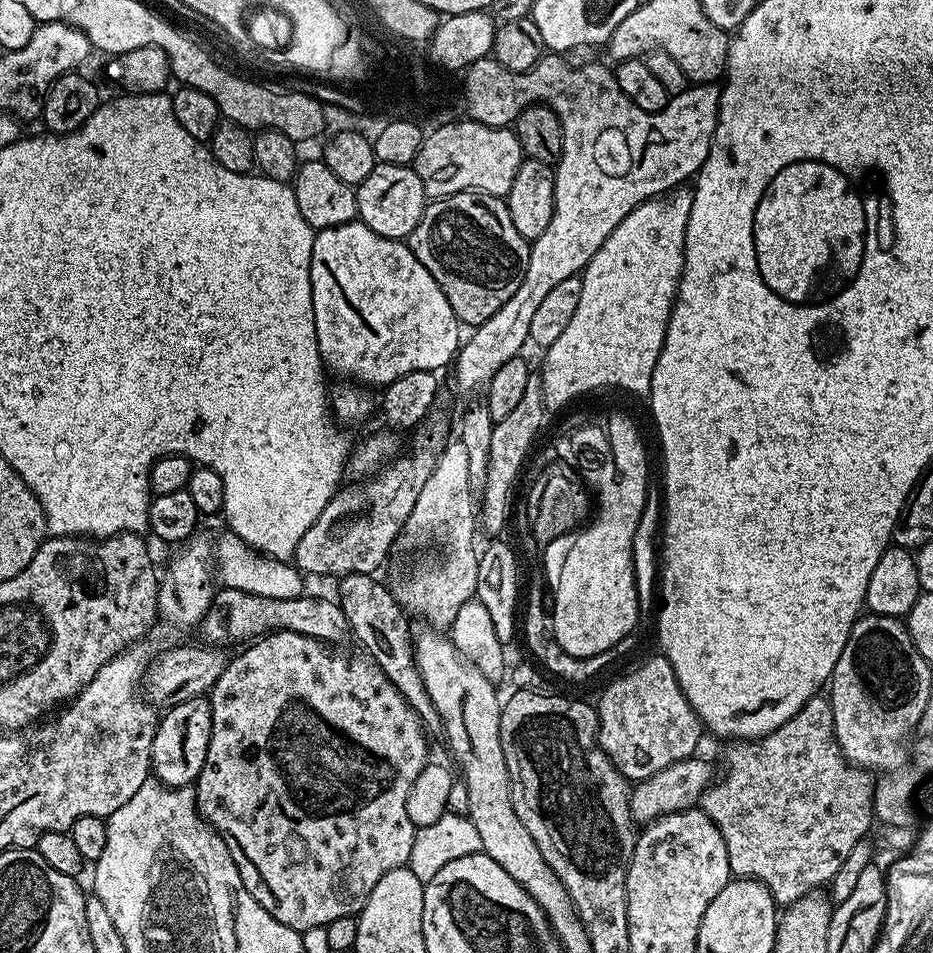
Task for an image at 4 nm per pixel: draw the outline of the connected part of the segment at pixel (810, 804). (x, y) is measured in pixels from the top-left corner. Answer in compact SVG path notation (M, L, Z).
M813 702L802 706L802 710L798 710L798 714L794 714L794 718L790 718L790 722L778 726L778 730L761 736L758 740L737 740L729 743L728 749L724 752L724 760L728 763L728 773L725 774L724 780L717 779L709 786L702 797L703 812L712 819L714 826L721 831L725 839L732 876L745 880L757 880L760 884L764 884L766 890L770 890L770 894L780 906L798 902L803 896L809 896L810 893L830 885L832 879L838 874L838 870L841 869L842 862L846 862L850 850L854 850L854 846L858 846L858 842L869 835L868 831L871 830L872 824L874 825L873 808L875 806L876 781L873 773L866 768L856 767L853 761L846 759L844 751L836 741L831 703L823 703Z

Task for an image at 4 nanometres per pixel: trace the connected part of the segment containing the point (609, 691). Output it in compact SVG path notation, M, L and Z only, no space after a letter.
M663 654L650 657L641 668L606 685L600 696L600 704L597 703L595 709L600 723L598 739L602 750L629 782L645 780L658 774L658 770L666 770L666 766L679 760L693 759L697 755L696 747L700 744L700 732L702 733L700 719L696 717L696 711L692 709L682 686L678 686L678 678Z

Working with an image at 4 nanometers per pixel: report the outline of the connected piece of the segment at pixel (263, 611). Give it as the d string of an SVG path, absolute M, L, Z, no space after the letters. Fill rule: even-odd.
M221 587L217 591L216 599L212 601L212 608L205 614L202 625L204 631L203 638L212 646L227 646L226 644L239 645L241 642L251 642L270 632L297 632L303 636L313 636L314 639L323 642L328 646L340 646L344 639L349 639L350 629L346 622L346 614L340 609L339 603L335 599L327 600L324 596L310 596L303 594L300 597L288 598L268 598L259 597L258 594L244 593L242 590Z

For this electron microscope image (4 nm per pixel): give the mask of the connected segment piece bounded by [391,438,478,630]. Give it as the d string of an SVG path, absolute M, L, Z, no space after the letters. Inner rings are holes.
M456 438L445 443L441 450L434 471L426 486L422 486L422 494L418 494L418 502L414 502L414 510L410 510L410 518L406 518L398 541L399 547L424 548L439 532L444 532L444 557L440 564L416 568L391 585L392 596L401 608L413 617L425 616L436 630L451 629L458 610L476 595L478 552L472 549L472 534L478 530L478 512L475 507L472 509L472 499L470 458L466 458L466 446Z

